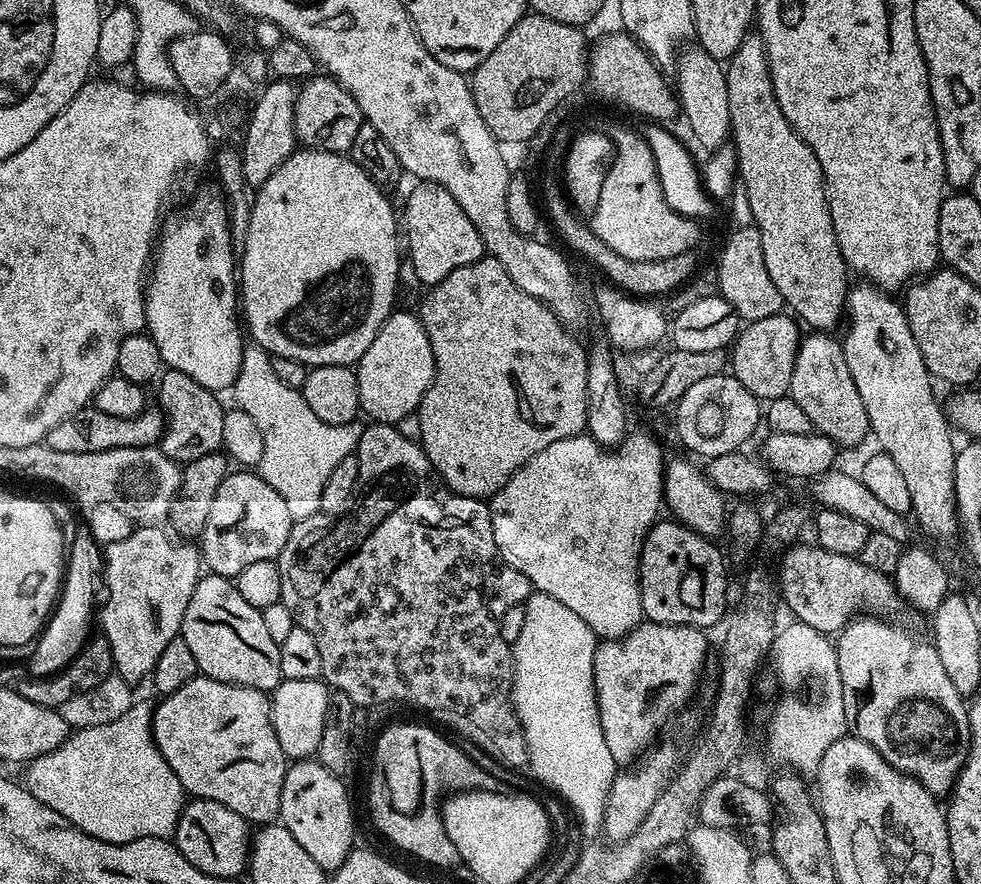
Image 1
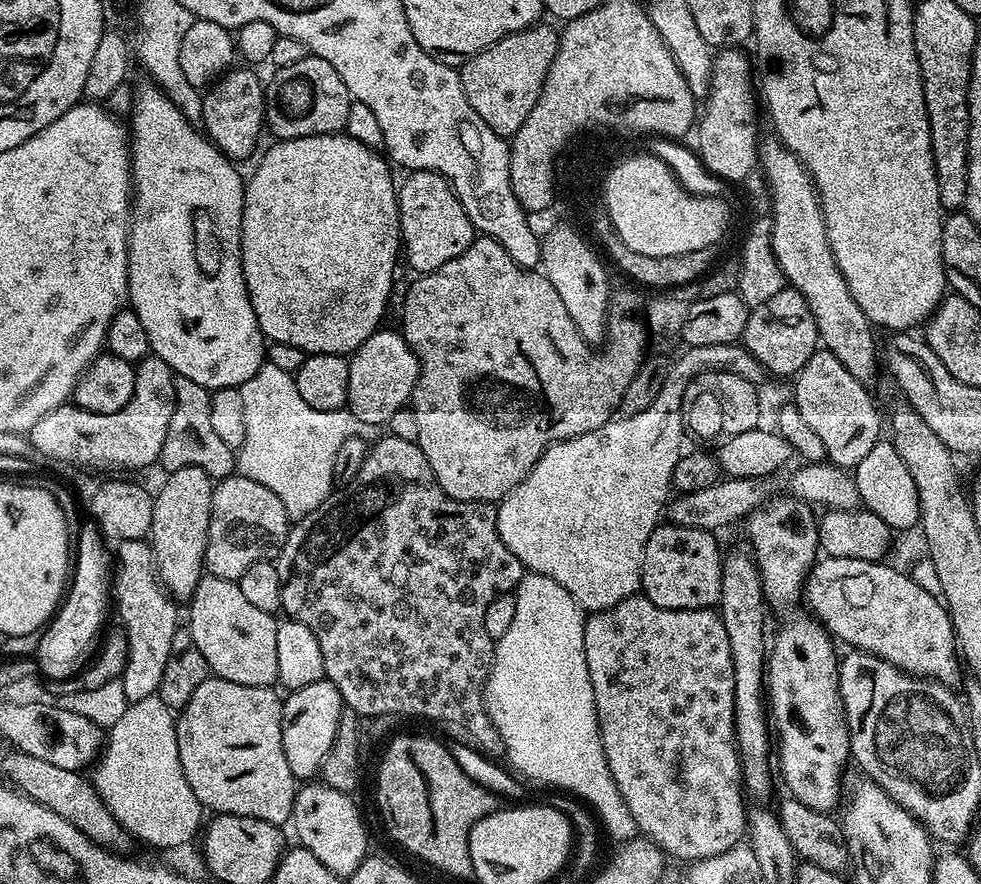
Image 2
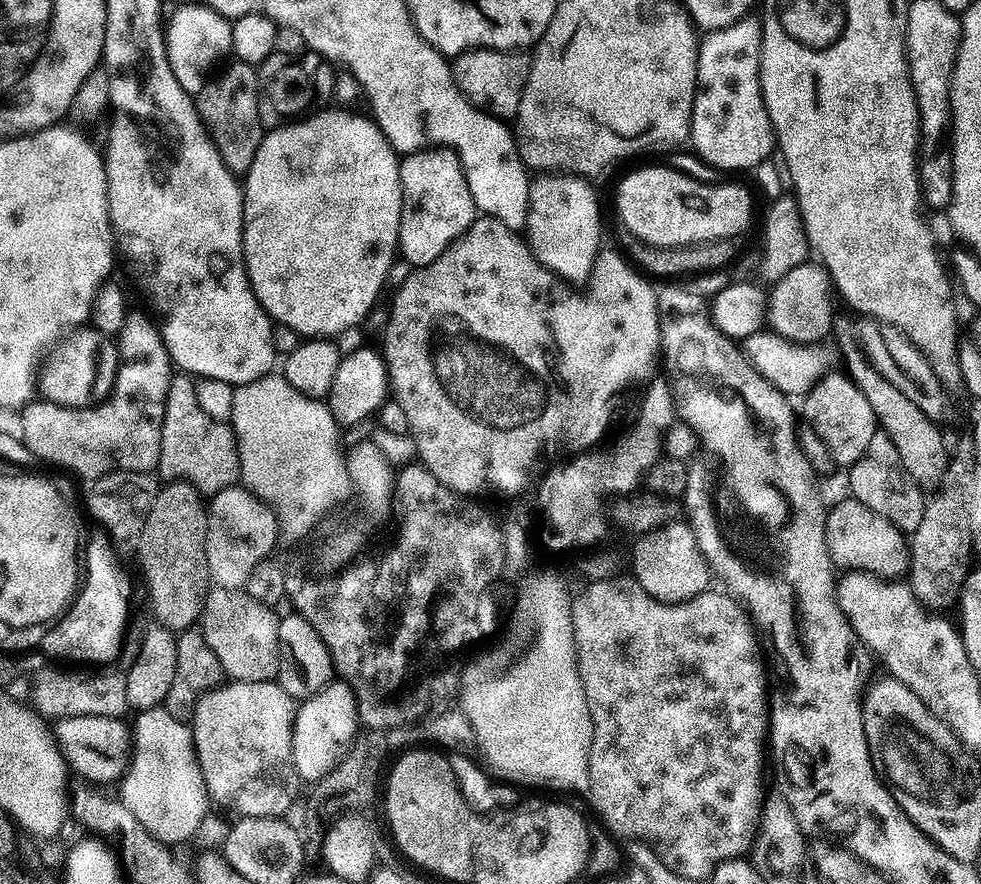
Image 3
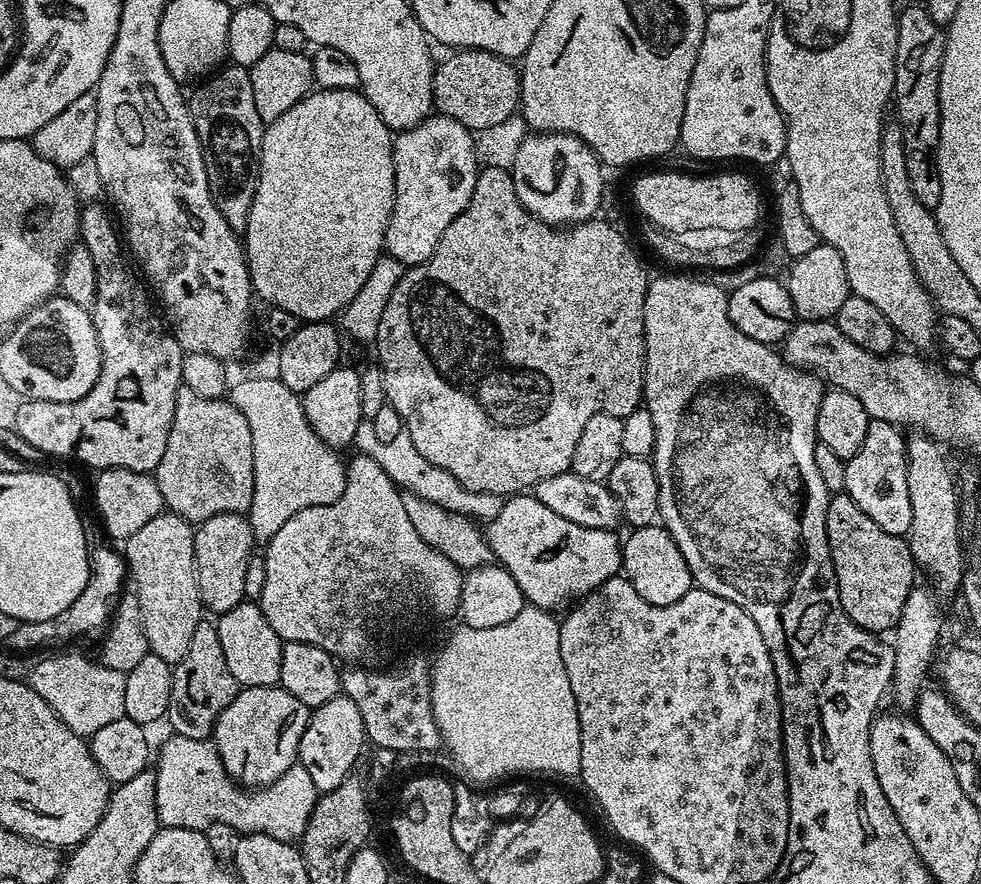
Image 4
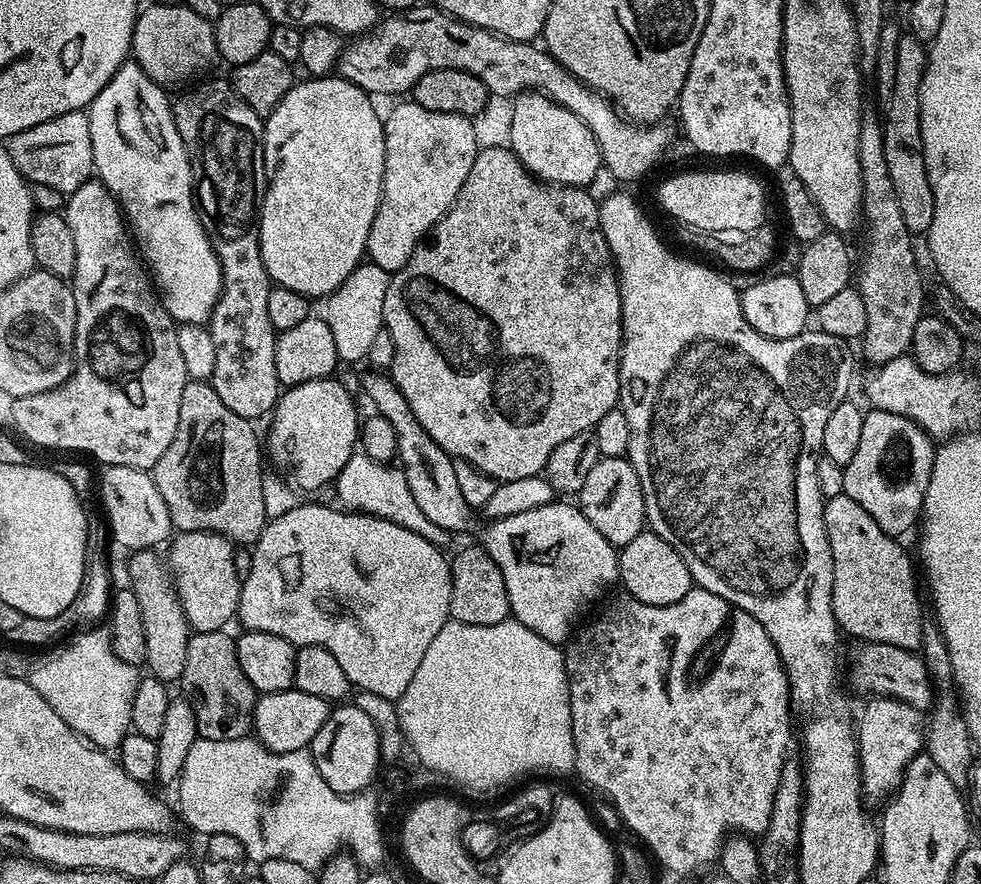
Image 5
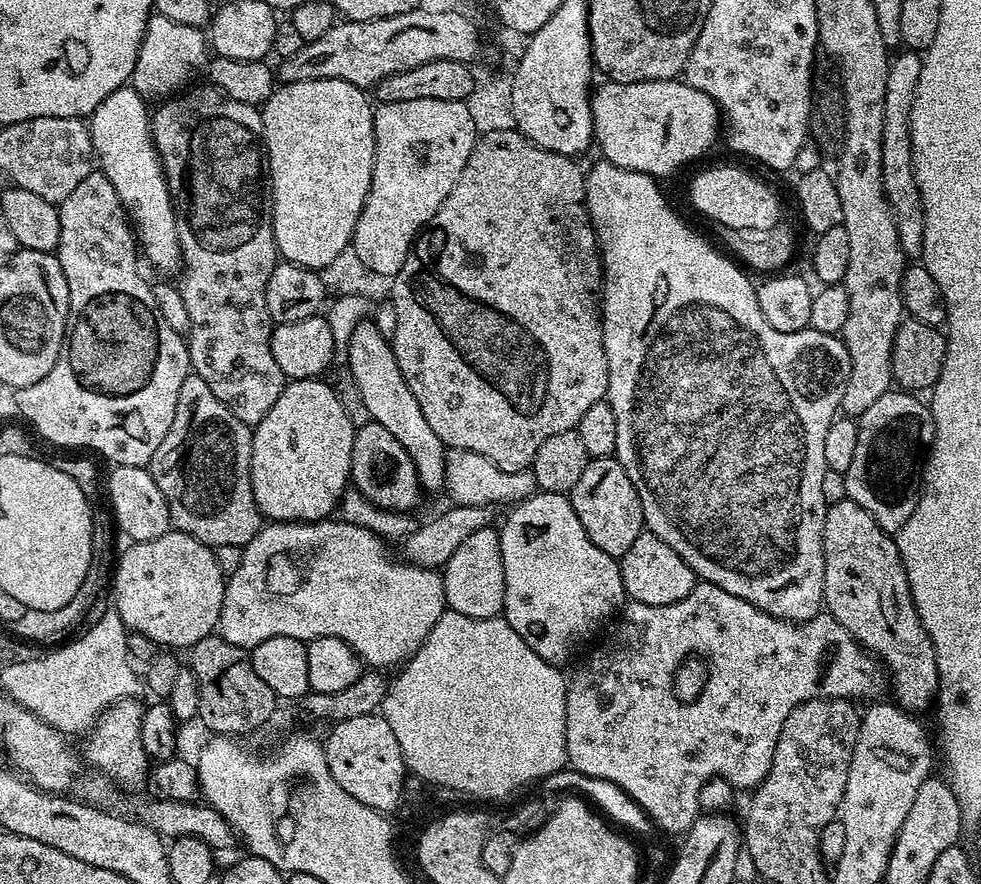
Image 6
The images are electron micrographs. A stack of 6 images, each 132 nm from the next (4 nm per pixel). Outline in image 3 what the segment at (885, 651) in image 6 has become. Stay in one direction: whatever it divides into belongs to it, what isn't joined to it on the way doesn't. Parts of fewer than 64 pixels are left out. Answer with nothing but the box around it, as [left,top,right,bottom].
[824,498,909,578]

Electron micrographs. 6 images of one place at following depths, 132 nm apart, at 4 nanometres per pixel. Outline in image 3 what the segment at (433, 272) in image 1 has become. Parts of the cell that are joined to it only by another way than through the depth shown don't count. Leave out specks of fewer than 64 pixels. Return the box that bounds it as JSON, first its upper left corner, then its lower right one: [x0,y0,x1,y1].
[398,146,478,268]

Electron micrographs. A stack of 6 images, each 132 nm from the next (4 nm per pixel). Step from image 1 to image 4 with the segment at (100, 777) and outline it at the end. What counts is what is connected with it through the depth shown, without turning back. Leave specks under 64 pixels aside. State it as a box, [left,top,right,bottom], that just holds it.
[26,652,318,842]

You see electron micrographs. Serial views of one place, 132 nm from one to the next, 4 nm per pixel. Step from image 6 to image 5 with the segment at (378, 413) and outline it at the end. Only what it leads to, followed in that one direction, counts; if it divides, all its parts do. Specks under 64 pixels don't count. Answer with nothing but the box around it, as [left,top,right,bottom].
[362,370,472,534]

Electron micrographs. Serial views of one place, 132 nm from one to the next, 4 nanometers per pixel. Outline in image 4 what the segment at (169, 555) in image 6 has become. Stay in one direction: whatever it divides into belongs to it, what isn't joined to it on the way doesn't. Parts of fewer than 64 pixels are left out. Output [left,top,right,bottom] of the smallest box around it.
[194,512,254,614]

